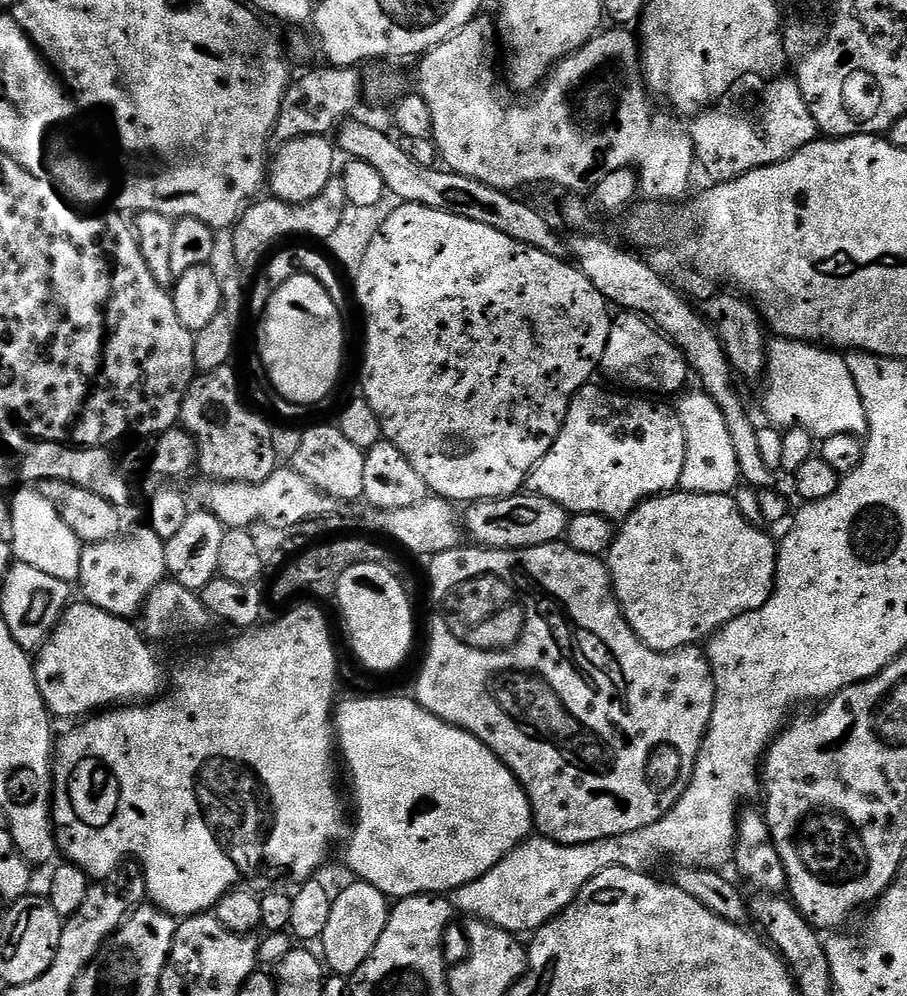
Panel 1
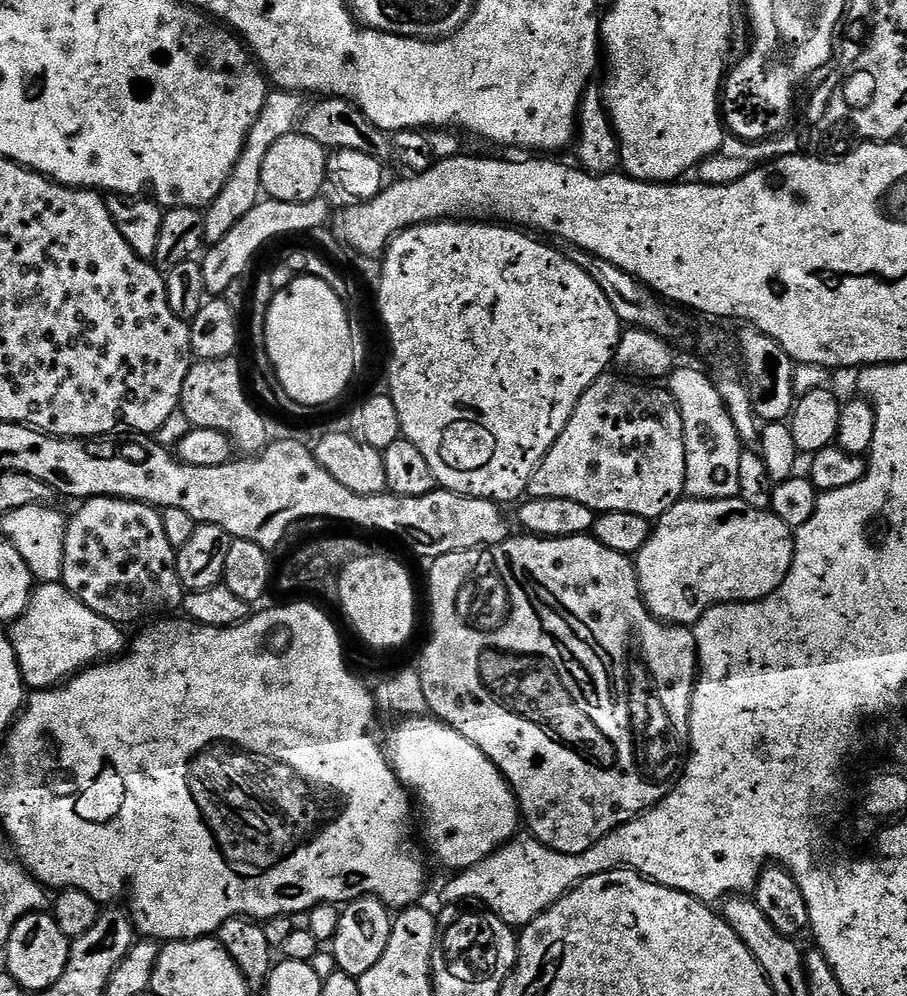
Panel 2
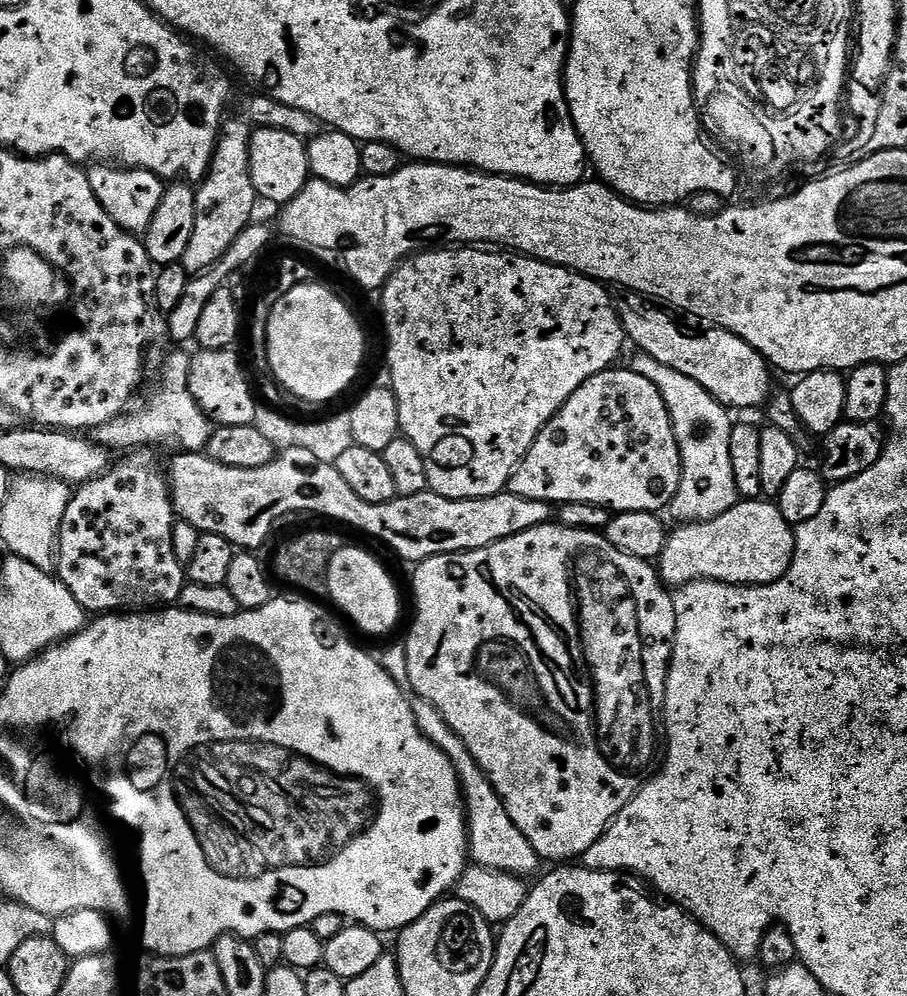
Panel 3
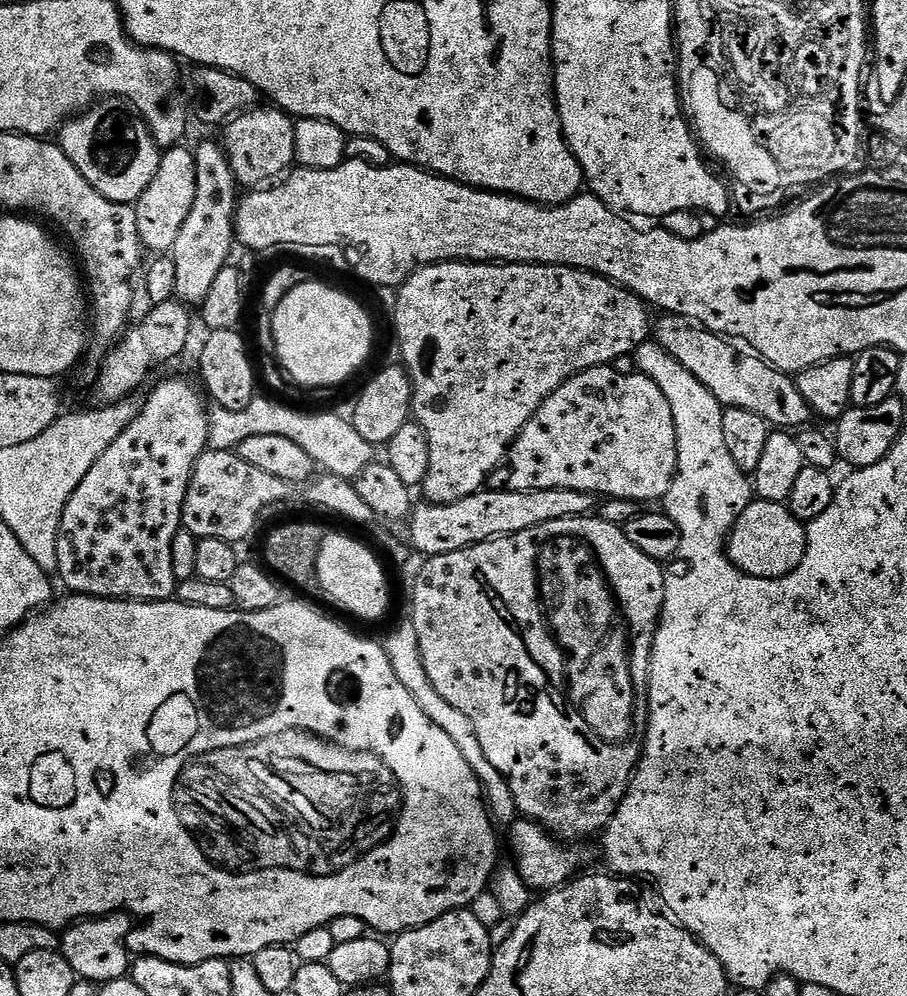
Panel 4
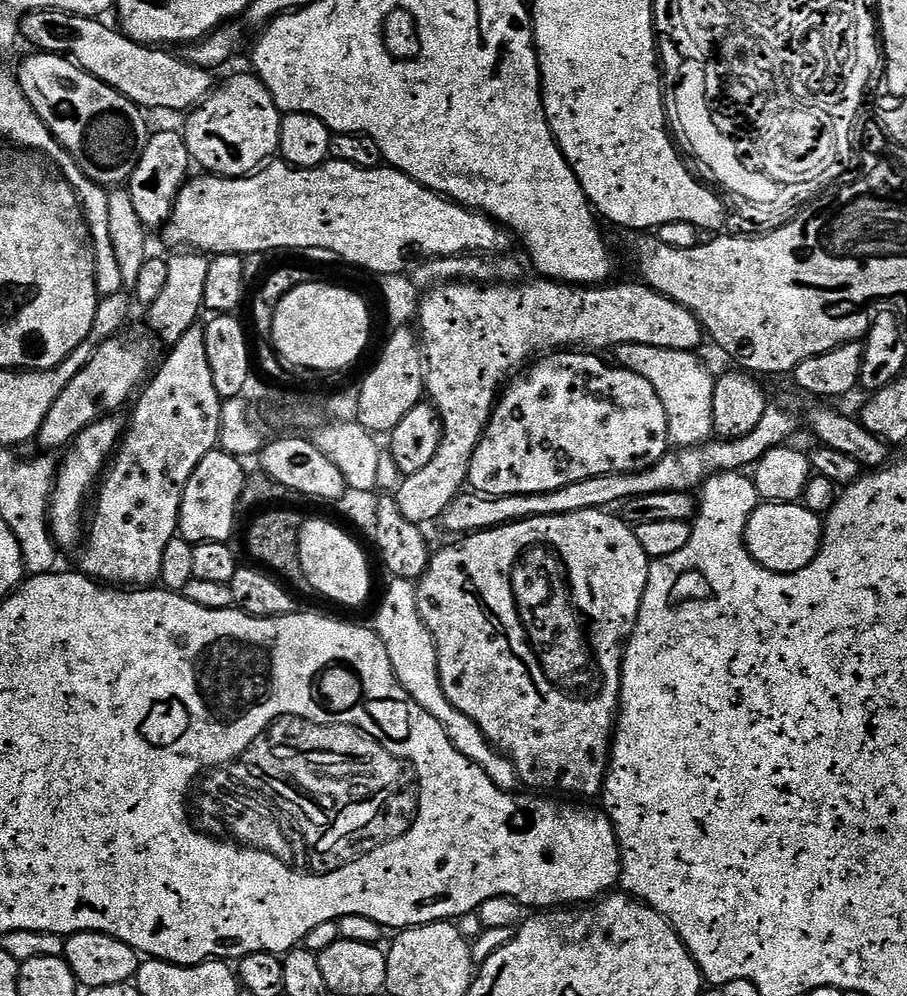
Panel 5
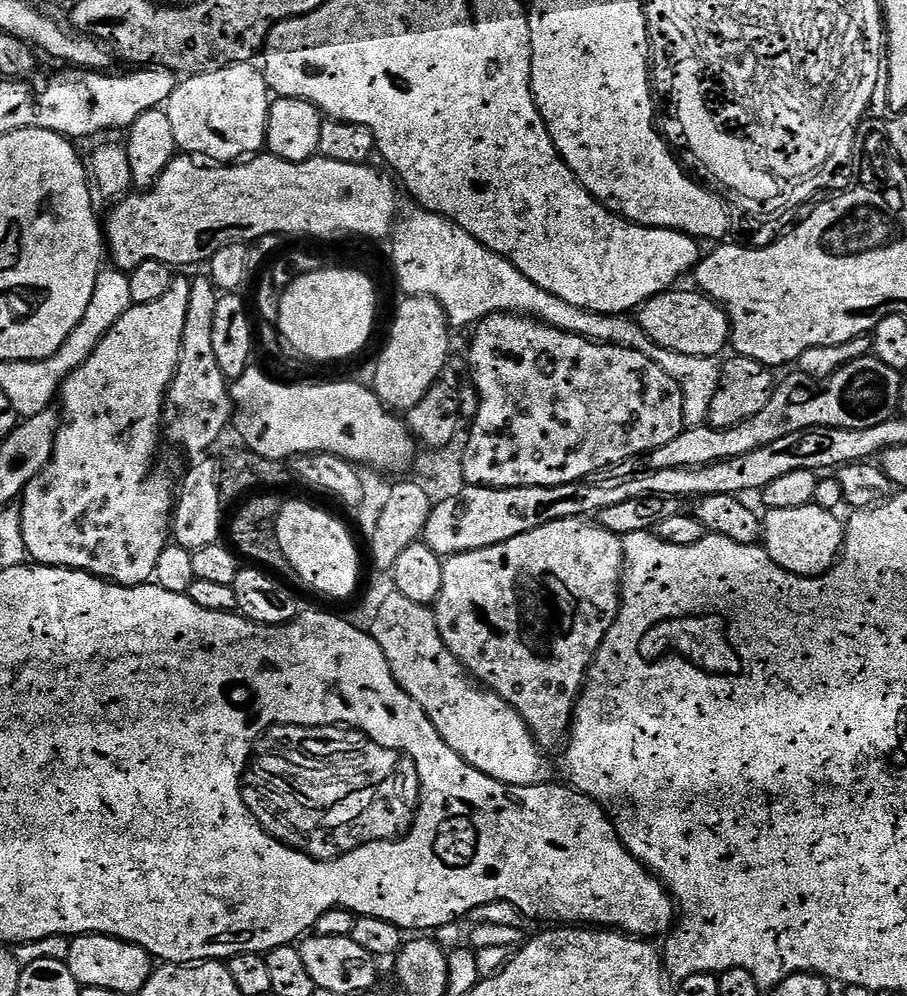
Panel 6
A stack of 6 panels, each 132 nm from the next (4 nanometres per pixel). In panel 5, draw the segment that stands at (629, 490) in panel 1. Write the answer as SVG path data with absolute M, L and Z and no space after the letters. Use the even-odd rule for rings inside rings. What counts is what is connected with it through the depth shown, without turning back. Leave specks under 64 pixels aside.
M560 350L555 354L548 354L537 359L527 371L517 375L511 381L510 387L499 397L492 419L489 420L488 426L484 430L484 436L478 442L468 467L467 483L475 491L483 492L486 496L537 496L543 492L553 492L562 486L570 486L574 482L582 482L586 478L598 478L615 472L640 472L644 468L654 466L670 451L670 441L672 440L670 417L668 407L664 404L663 397L660 396L660 391L645 376L640 376L637 372L619 367L612 362L607 364L606 361L599 360L596 356L599 355L589 354L584 350Z

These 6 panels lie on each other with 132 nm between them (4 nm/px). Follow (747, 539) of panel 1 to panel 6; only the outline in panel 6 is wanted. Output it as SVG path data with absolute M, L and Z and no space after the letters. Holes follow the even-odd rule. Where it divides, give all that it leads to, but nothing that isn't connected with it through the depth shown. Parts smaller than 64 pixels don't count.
M815 502L806 506L798 506L794 510L767 509L763 513L764 538L762 547L768 557L778 566L782 566L790 576L821 576L823 572L831 572L832 565L840 559L840 553L844 550L844 535L846 524L843 519L836 517L835 511L820 508Z

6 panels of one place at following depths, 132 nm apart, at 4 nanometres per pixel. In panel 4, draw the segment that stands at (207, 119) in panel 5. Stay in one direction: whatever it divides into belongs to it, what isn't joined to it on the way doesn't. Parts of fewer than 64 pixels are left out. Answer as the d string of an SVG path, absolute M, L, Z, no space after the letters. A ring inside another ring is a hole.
M275 106L257 107L233 119L223 129L222 143L228 155L230 166L236 175L237 185L264 186L277 178L283 177L293 167L296 151L294 150L293 117ZM289 167L289 168L288 168ZM288 168L288 169L287 169ZM276 176L276 177L275 177Z

